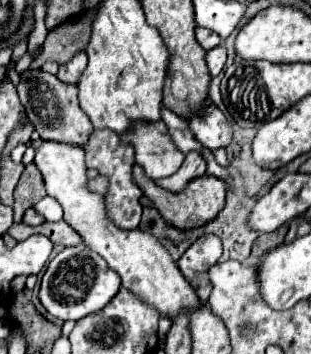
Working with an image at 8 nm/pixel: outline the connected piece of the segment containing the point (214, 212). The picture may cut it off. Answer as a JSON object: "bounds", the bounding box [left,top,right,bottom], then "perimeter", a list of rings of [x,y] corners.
{"bounds":[134,164,226,230],"perimeter":[[[136,164],[134,182],[140,186],[144,196],[154,204],[154,208],[160,212],[160,216],[166,218],[166,222],[178,230],[194,230],[194,228],[200,228],[208,222],[212,222],[226,204],[226,184],[214,176],[200,176],[194,182],[190,182],[182,194],[170,194],[168,190],[162,190],[160,186],[156,186],[154,180],[148,180],[144,170]]]}

